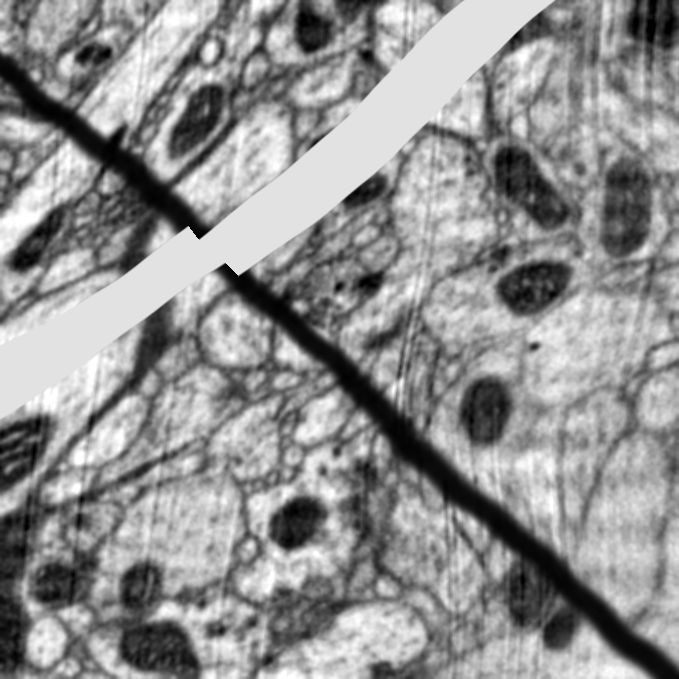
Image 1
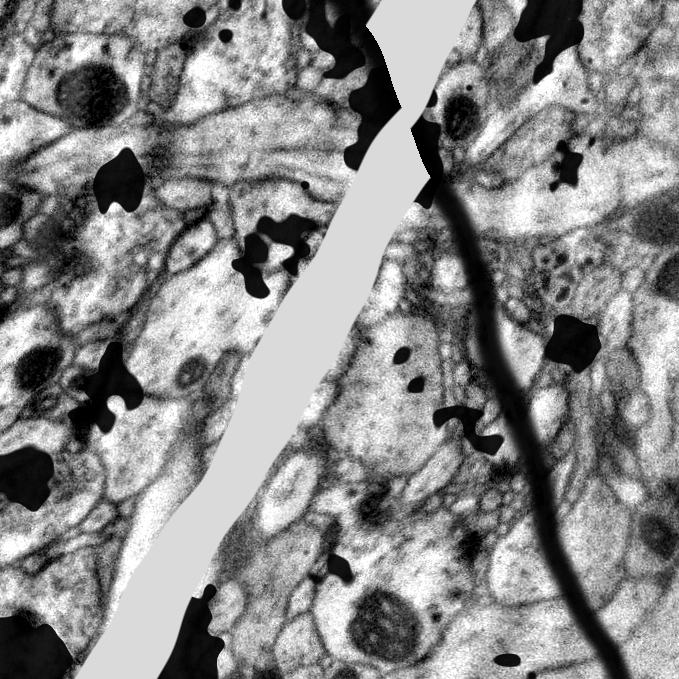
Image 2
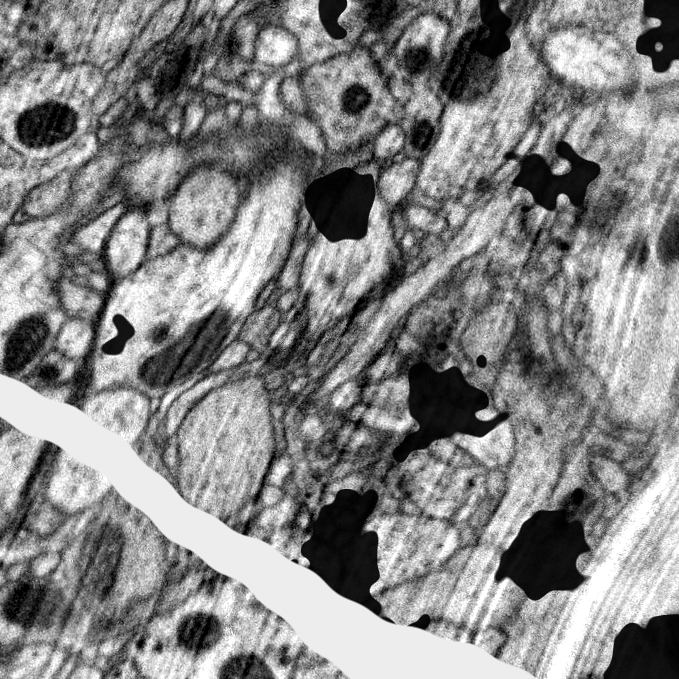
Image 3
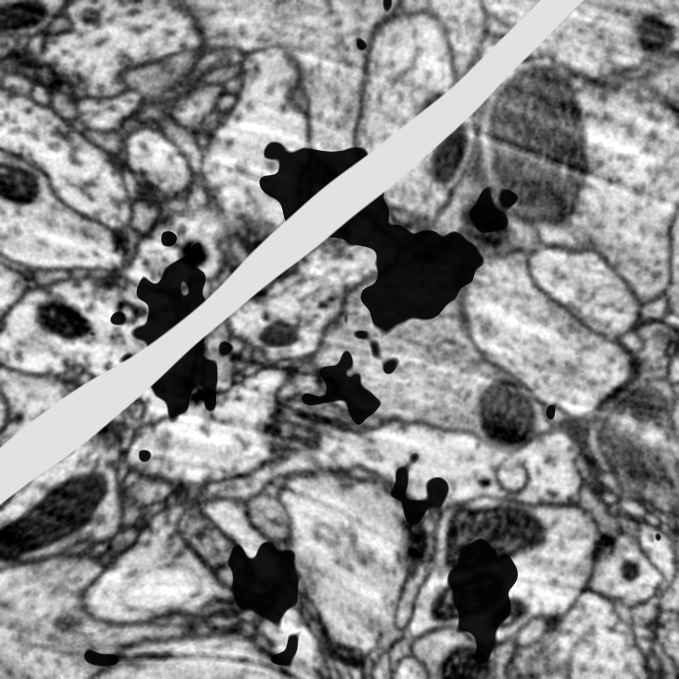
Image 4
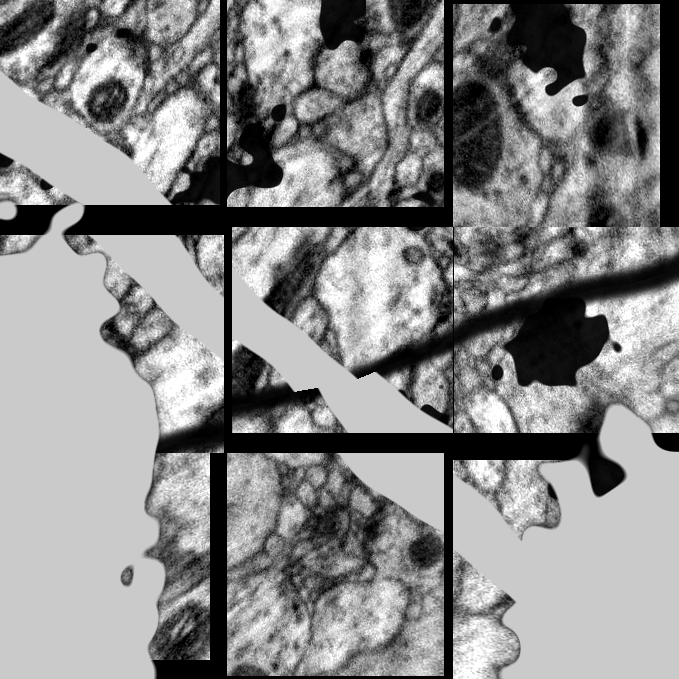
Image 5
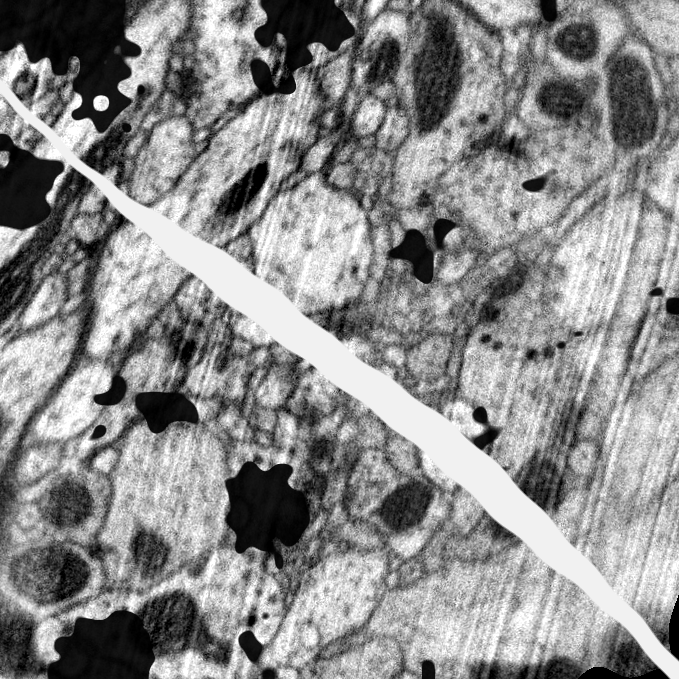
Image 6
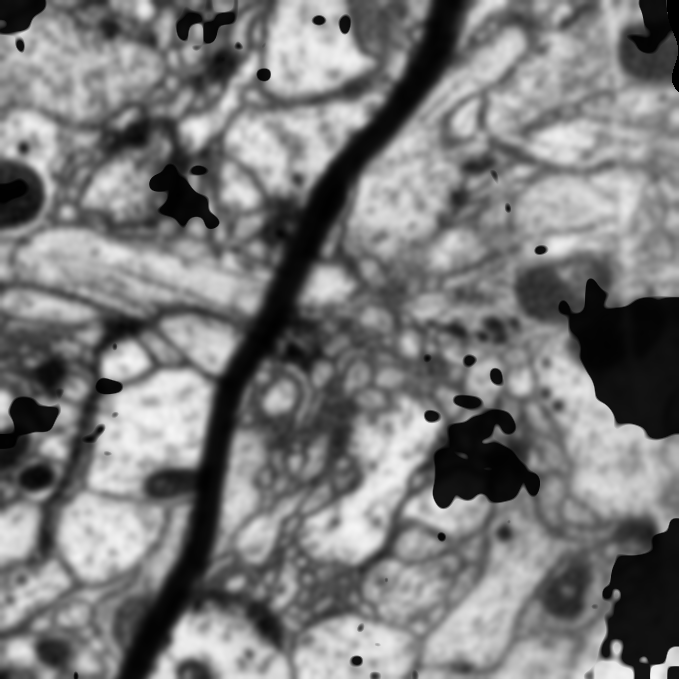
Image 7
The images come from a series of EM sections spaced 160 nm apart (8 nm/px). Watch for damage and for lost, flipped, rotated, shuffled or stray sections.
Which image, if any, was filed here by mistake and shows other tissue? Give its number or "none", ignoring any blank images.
4

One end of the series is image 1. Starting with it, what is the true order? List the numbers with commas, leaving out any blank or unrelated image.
1, 6, 5, 3, 7, 2

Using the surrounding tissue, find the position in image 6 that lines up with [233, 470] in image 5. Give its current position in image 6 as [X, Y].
[172, 435]

